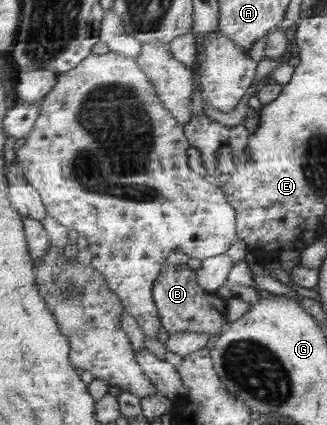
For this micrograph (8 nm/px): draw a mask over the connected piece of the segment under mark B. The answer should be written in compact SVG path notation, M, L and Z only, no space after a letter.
M175 264L164 265L159 280L154 288L156 306L159 307L159 315L162 318L163 327L169 334L180 332L202 332L216 336L222 327L228 328L227 310L228 300L218 294L207 292L198 283L198 274L188 266Z

